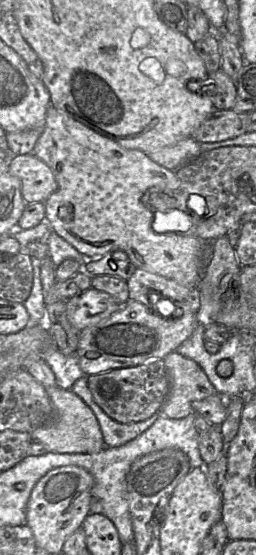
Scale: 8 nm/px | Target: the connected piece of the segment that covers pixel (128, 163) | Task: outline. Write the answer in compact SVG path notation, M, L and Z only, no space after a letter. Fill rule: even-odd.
M53 105L47 109L45 125L32 154L51 168L57 182L57 189L44 202L45 221L86 259L123 250L136 268L189 288L198 287L207 242L192 235L159 233L152 226L156 210L149 204L148 195L152 192L174 196L180 187L175 171L159 165L140 150L122 147ZM62 206L72 206L72 220L64 221L58 216Z

